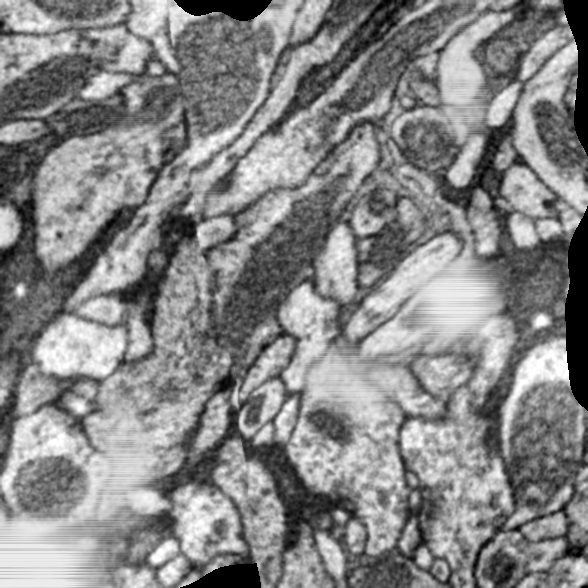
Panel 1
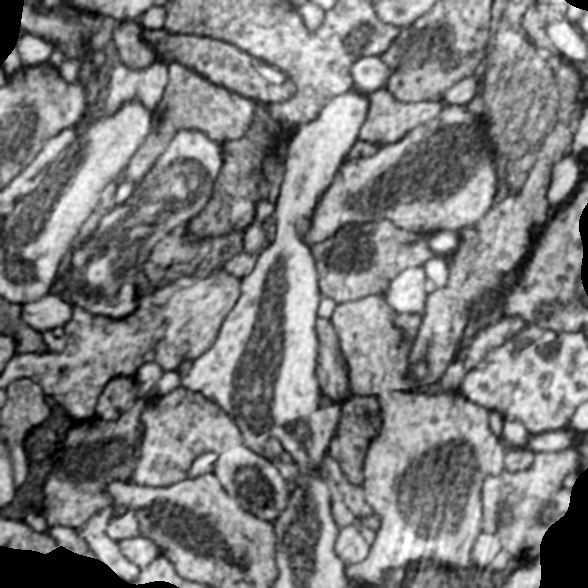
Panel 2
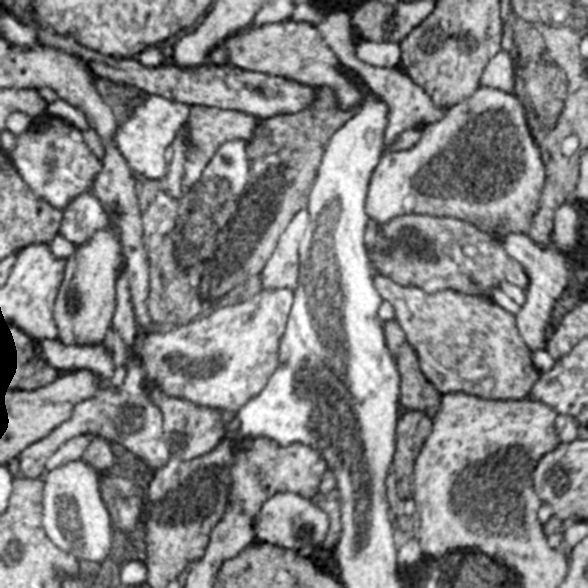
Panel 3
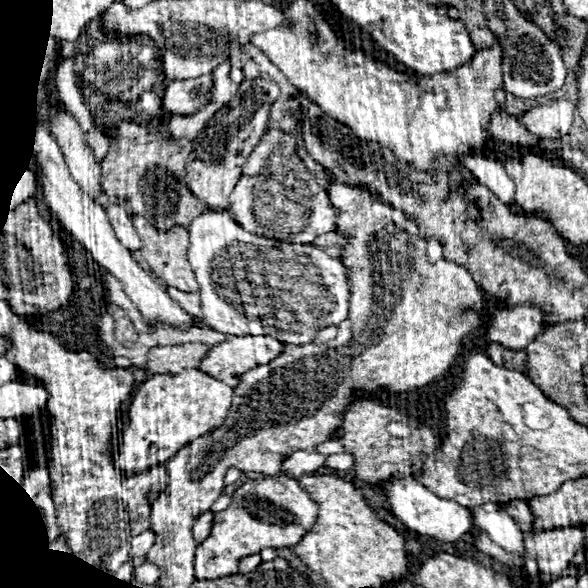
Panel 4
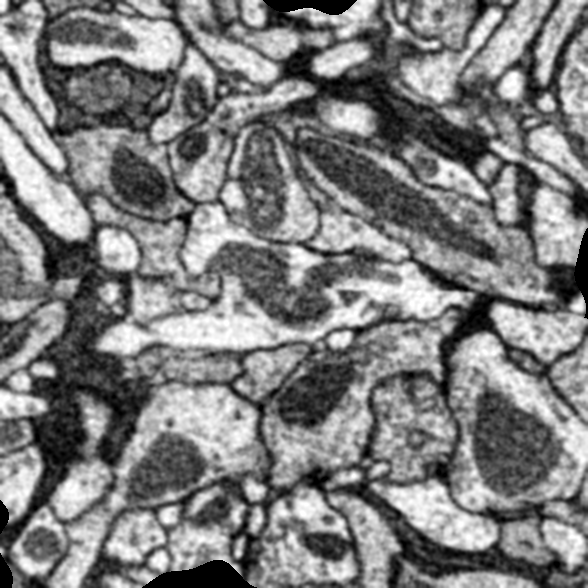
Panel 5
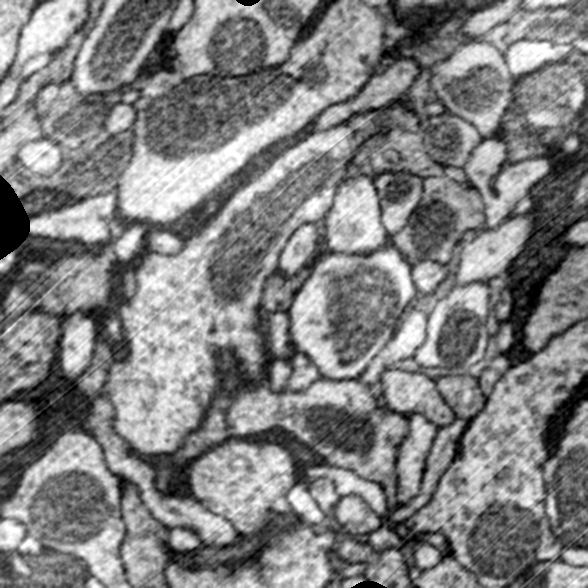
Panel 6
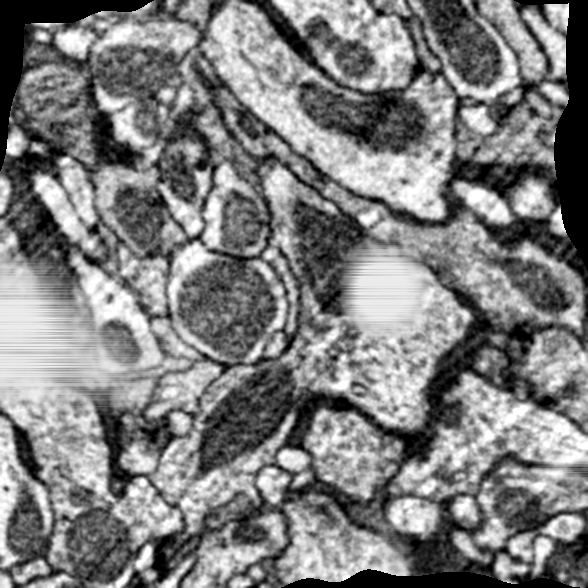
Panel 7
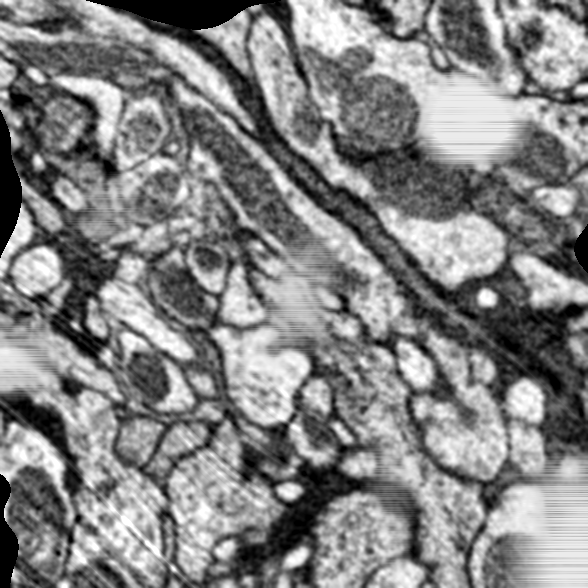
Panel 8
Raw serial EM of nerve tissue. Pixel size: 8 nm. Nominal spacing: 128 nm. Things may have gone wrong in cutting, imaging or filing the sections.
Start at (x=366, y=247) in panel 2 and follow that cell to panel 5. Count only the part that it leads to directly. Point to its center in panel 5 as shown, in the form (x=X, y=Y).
(x=415, y=431)

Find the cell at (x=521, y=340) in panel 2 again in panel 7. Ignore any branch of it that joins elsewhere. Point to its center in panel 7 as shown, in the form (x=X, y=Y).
(x=217, y=558)

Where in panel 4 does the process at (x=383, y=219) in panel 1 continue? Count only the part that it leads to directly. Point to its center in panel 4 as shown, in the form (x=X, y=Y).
(x=218, y=155)

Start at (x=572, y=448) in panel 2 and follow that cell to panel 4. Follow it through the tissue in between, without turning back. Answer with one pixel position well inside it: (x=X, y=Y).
(x=407, y=328)

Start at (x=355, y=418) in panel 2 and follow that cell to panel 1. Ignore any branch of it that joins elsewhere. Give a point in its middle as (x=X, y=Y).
(x=437, y=373)

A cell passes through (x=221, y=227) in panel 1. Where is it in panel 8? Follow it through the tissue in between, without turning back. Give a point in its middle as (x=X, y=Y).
(x=330, y=300)

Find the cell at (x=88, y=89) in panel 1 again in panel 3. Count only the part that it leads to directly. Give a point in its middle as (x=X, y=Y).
(x=230, y=12)

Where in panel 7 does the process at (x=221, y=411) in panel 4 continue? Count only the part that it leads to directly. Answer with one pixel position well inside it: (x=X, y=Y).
(x=140, y=441)

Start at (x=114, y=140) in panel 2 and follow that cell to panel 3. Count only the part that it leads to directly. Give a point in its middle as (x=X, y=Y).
(x=84, y=310)

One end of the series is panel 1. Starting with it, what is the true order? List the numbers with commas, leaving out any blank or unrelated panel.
1, 8, 6, 7, 4, 5, 3, 2

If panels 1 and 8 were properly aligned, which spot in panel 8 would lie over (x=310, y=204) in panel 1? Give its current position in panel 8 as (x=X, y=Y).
(x=267, y=265)

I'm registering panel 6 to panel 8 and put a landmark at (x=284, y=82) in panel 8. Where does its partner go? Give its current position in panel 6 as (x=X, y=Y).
(x=337, y=43)

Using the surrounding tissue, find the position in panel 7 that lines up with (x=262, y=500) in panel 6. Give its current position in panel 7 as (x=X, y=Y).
(x=333, y=481)

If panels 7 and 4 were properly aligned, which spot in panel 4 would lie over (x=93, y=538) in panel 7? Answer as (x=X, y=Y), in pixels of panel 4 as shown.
(x=101, y=521)

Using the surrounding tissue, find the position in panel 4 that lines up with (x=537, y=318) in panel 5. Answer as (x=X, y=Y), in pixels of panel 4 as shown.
(x=509, y=312)

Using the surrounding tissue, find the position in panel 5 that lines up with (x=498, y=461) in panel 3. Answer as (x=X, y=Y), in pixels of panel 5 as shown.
(x=208, y=461)

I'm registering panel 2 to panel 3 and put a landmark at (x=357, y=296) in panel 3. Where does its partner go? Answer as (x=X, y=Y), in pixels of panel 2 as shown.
(x=302, y=299)

